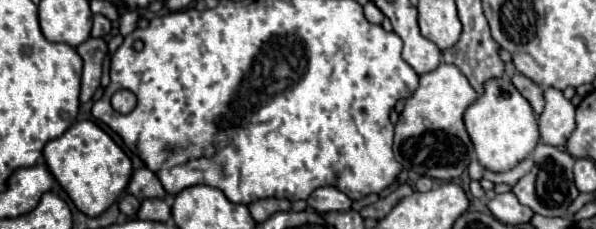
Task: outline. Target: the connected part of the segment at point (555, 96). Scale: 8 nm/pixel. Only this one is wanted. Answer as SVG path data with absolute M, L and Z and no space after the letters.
M547 87L543 91L545 107L539 115L541 139L553 147L565 147L575 127L575 107L563 97L559 89Z

